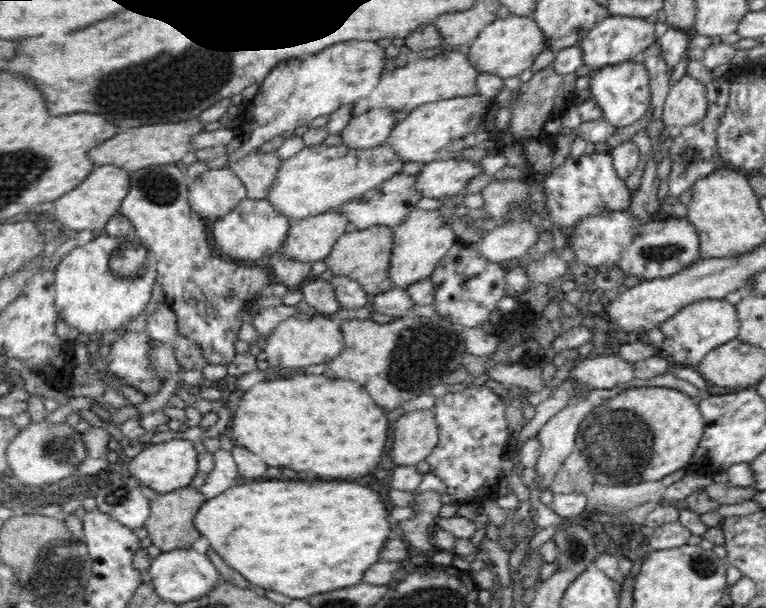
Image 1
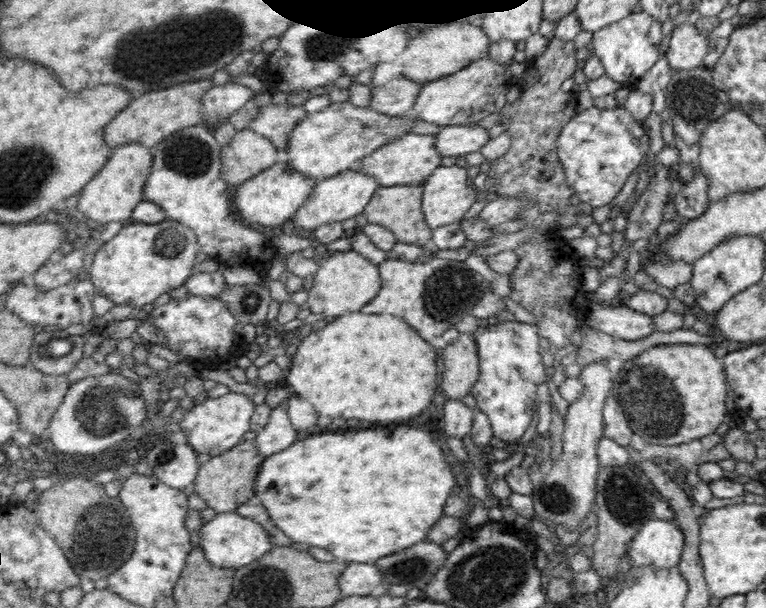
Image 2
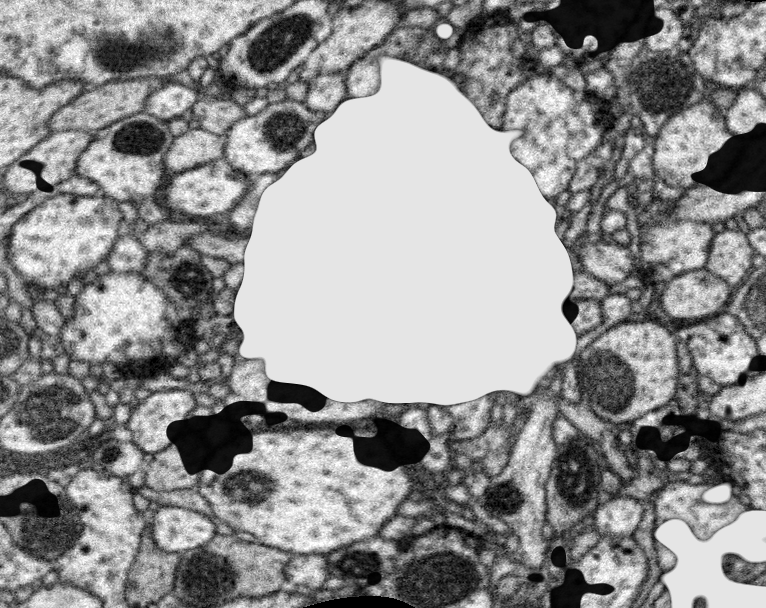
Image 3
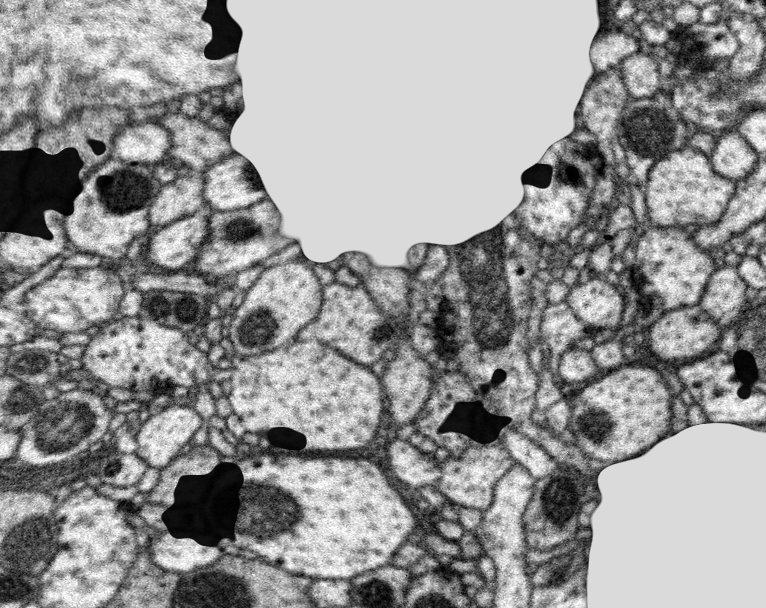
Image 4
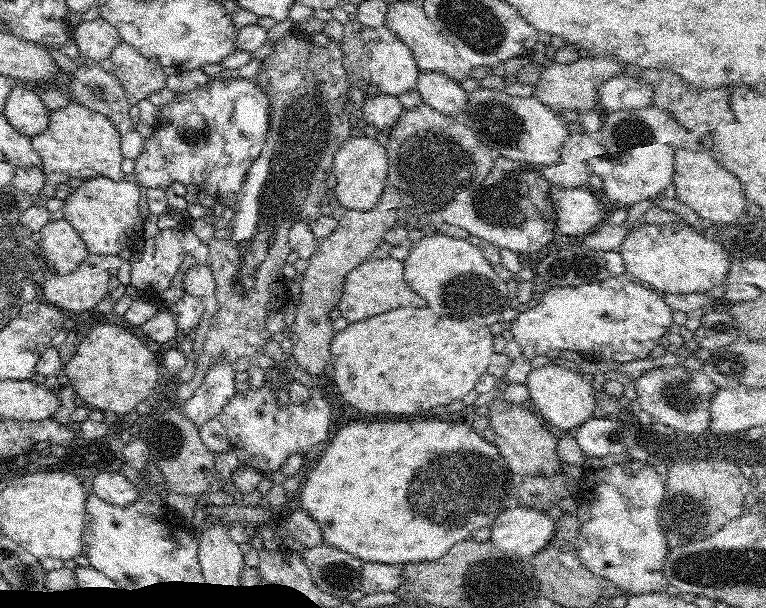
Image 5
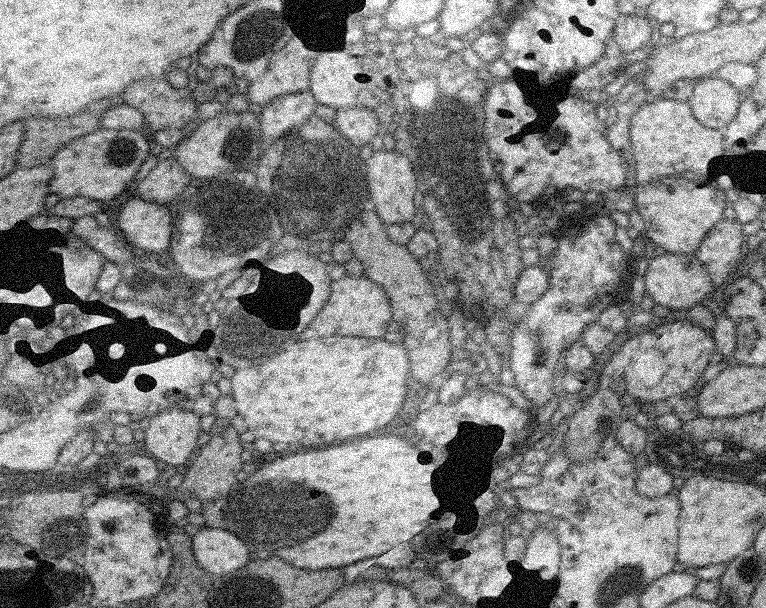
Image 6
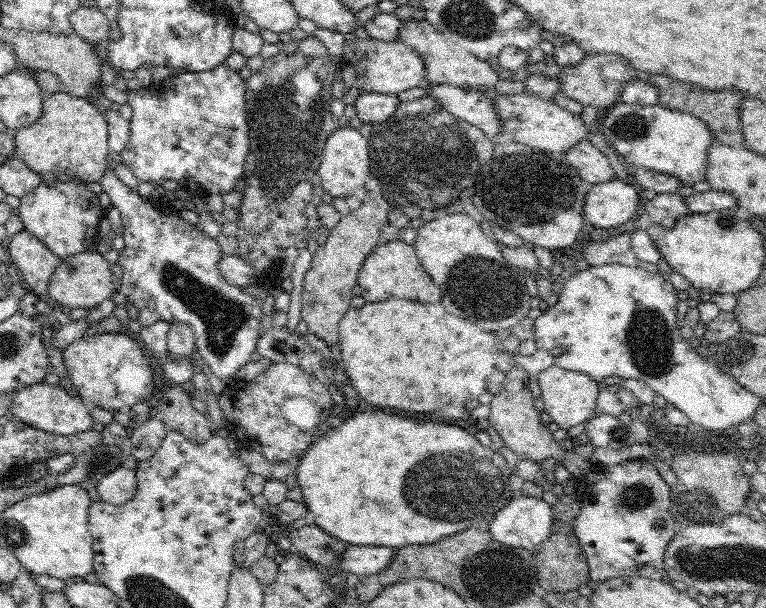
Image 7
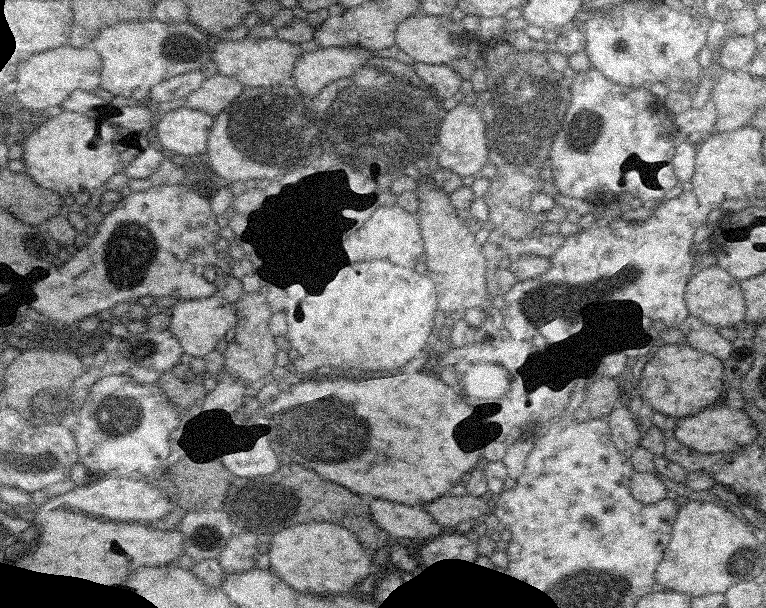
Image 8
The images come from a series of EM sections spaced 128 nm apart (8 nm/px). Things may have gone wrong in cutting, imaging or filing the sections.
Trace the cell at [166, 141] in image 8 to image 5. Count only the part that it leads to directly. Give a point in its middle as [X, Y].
[574, 212]

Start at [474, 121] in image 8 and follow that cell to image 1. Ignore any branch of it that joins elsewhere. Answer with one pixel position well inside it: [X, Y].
[421, 244]

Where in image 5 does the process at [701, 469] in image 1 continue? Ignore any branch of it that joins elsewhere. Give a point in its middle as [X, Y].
[12, 354]

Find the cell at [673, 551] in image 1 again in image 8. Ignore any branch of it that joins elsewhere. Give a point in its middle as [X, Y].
[711, 550]

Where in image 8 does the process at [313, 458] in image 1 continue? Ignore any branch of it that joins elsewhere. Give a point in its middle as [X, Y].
[378, 316]

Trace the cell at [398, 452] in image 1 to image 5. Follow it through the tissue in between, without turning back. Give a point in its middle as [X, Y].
[347, 246]

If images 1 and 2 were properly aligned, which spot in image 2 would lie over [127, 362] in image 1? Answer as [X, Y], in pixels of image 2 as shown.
[175, 326]

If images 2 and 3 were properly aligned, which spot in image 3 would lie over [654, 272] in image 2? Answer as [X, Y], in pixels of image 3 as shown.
[600, 260]

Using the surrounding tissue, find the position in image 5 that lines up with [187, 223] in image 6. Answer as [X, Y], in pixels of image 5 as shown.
[546, 209]

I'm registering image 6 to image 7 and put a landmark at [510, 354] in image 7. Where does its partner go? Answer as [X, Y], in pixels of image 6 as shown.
[230, 392]

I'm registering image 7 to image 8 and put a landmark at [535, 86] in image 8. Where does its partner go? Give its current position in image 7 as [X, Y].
[281, 92]

